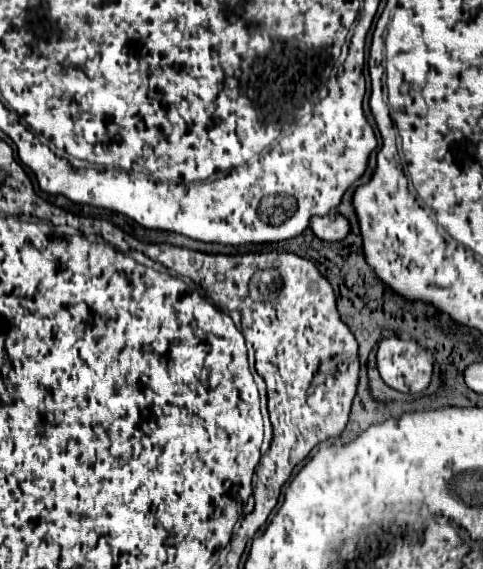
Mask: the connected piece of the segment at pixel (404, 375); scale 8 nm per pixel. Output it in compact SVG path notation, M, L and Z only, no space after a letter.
M398 336L382 338L376 352L378 372L398 392L422 392L432 378L432 358L415 341Z

